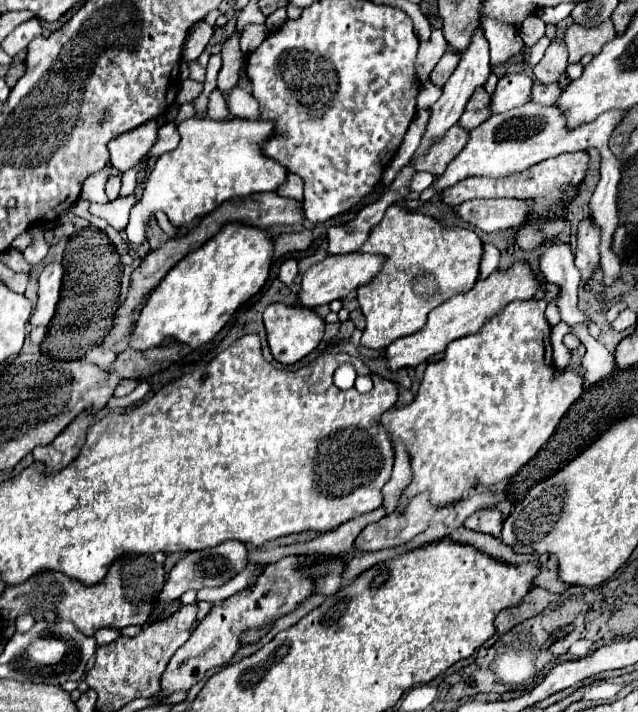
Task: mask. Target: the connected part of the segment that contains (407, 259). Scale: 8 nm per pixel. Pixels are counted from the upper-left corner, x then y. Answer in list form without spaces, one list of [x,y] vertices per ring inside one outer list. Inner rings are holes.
[[[391,205],[385,211],[385,217],[381,219],[381,223],[371,229],[369,239],[361,245],[361,251],[375,251],[377,255],[385,257],[383,261],[385,265],[381,267],[381,271],[365,287],[357,289],[357,301],[367,319],[361,345],[383,351],[395,339],[419,331],[425,325],[429,311],[433,311],[437,305],[445,303],[457,293],[465,293],[475,287],[479,277],[479,263],[483,257],[483,243],[471,229],[461,229],[461,227],[445,229],[435,219],[423,213],[415,213],[415,211],[407,211],[403,207]]]

